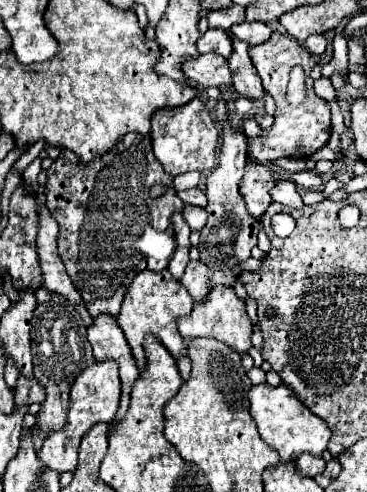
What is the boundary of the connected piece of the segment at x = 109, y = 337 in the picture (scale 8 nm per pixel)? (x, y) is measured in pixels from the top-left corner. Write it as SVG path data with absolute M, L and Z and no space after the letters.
M101 314L99 318L93 318L93 324L87 328L87 338L93 346L93 354L97 360L117 360L119 362L119 374L121 374L121 404L117 410L117 416L111 424L111 428L117 426L117 422L125 416L129 408L129 394L131 386L139 376L135 358L131 354L131 348L127 346L127 340L123 332L119 330L115 316Z

